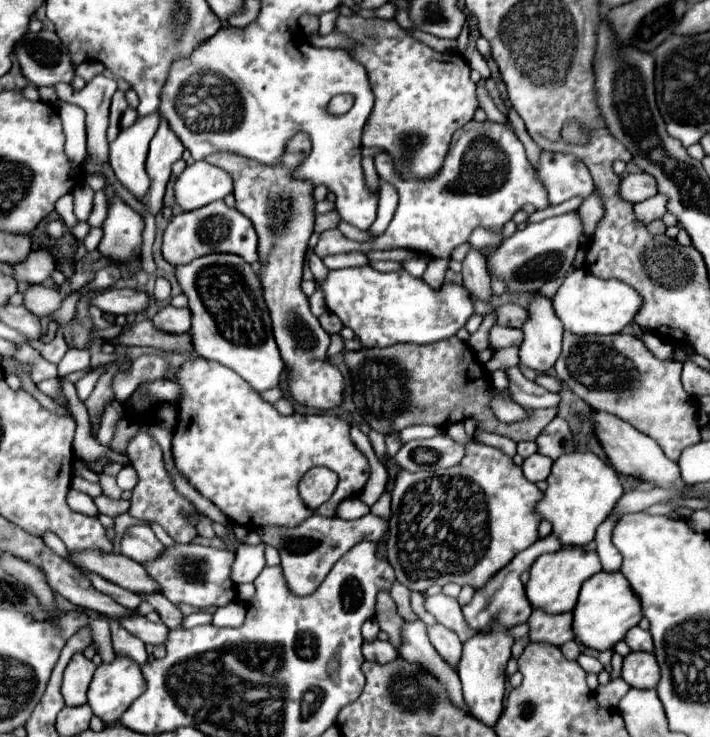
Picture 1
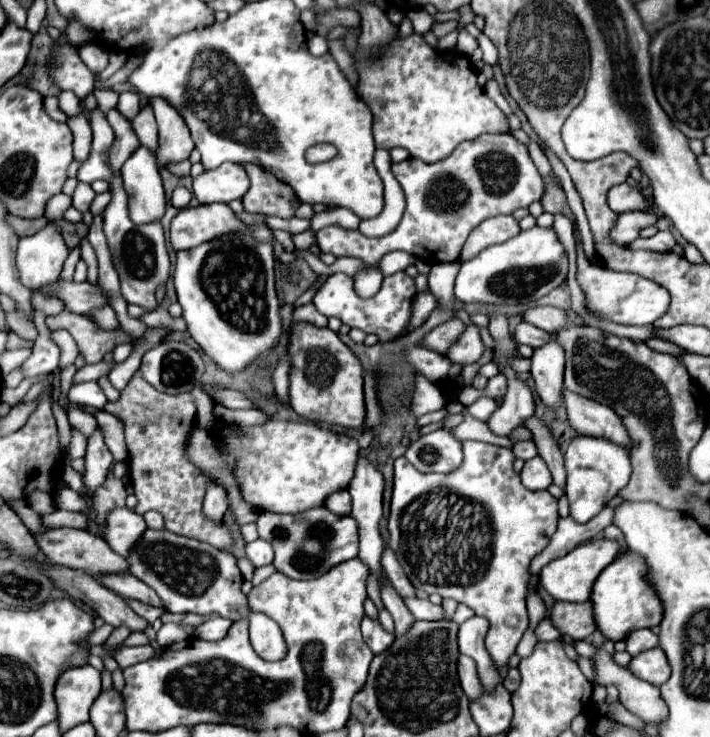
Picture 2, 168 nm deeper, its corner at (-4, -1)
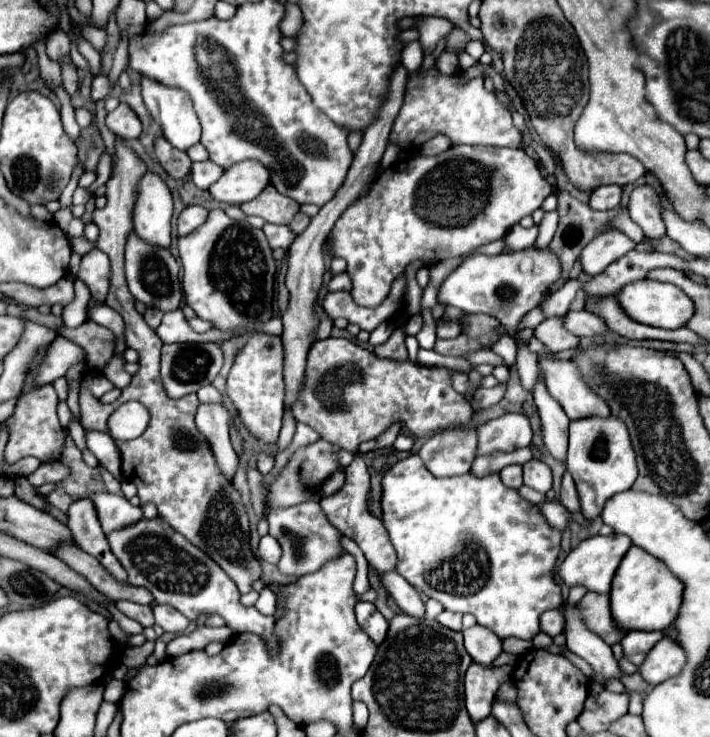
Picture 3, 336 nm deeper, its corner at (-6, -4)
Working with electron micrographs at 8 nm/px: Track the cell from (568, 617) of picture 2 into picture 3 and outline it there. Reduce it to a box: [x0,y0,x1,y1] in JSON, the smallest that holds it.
[579,592,625,644]

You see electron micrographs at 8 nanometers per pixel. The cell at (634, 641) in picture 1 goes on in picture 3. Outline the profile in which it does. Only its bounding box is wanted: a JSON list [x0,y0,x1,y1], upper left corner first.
[621,630,663,666]

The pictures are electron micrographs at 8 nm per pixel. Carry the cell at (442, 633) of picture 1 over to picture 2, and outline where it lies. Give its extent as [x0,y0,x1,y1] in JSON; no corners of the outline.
[457,653,481,699]

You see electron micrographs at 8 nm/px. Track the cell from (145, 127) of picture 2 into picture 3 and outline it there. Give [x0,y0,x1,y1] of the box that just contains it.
[155,138,191,178]

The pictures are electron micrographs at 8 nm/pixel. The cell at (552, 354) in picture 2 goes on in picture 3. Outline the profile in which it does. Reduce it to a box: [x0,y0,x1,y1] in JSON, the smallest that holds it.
[533,378,569,464]

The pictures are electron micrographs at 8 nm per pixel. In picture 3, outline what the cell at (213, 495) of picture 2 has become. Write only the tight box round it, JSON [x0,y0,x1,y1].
[195,404,237,478]

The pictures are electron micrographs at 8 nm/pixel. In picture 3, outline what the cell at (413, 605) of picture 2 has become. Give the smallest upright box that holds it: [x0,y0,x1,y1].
[381,570,425,618]

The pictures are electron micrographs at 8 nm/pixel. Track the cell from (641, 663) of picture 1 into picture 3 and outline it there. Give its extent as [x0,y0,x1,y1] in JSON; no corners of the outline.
[639,638,685,686]

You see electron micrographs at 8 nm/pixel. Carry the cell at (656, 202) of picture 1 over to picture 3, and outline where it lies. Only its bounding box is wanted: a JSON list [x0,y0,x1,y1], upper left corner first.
[579,230,635,276]

